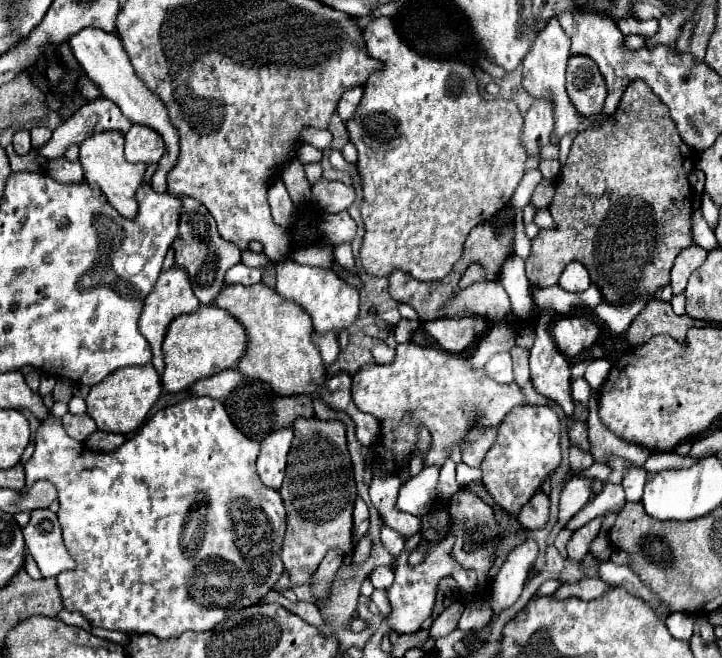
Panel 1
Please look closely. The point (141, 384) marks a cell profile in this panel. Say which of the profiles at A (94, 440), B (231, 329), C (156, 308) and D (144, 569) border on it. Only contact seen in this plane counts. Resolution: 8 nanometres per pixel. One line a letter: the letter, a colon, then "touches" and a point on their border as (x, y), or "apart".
A: touches (113, 432)
B: touches (161, 382)
C: touches (155, 369)
D: touches (137, 431)

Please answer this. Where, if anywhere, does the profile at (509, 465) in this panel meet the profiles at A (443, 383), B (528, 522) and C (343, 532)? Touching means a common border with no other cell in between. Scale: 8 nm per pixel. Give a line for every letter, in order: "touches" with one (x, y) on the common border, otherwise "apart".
A: touches (510, 411)
B: touches (526, 502)
C: apart

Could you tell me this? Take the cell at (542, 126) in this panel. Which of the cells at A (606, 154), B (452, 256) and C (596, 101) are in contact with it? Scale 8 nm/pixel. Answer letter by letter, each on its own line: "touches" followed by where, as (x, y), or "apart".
A: apart
B: touches (521, 140)
C: apart

